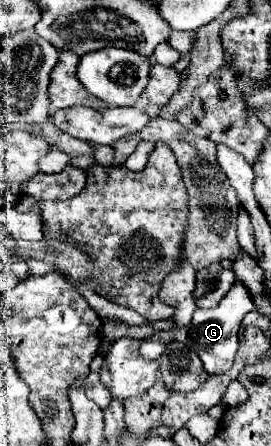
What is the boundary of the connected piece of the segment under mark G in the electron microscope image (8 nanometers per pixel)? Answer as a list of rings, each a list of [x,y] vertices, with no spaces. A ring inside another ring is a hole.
[[[235,282],[231,286],[231,290],[225,294],[225,298],[219,302],[217,308],[213,310],[195,310],[193,320],[187,328],[175,328],[175,338],[179,342],[193,342],[195,344],[195,352],[197,356],[203,360],[205,368],[209,374],[221,374],[225,370],[229,370],[233,366],[233,358],[237,352],[237,336],[239,336],[239,328],[241,328],[241,320],[247,312],[255,310],[253,298],[249,288],[243,282]]]

